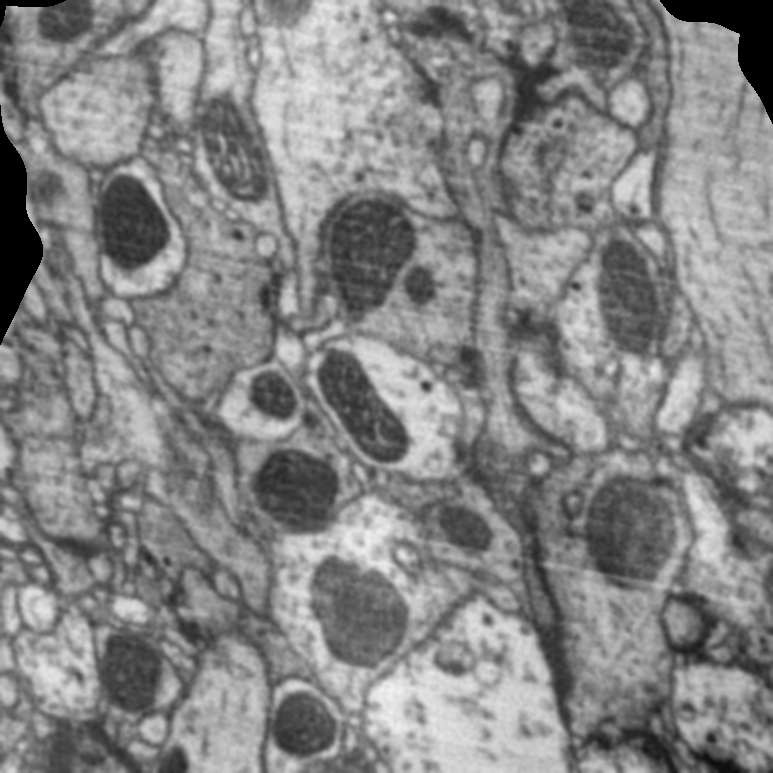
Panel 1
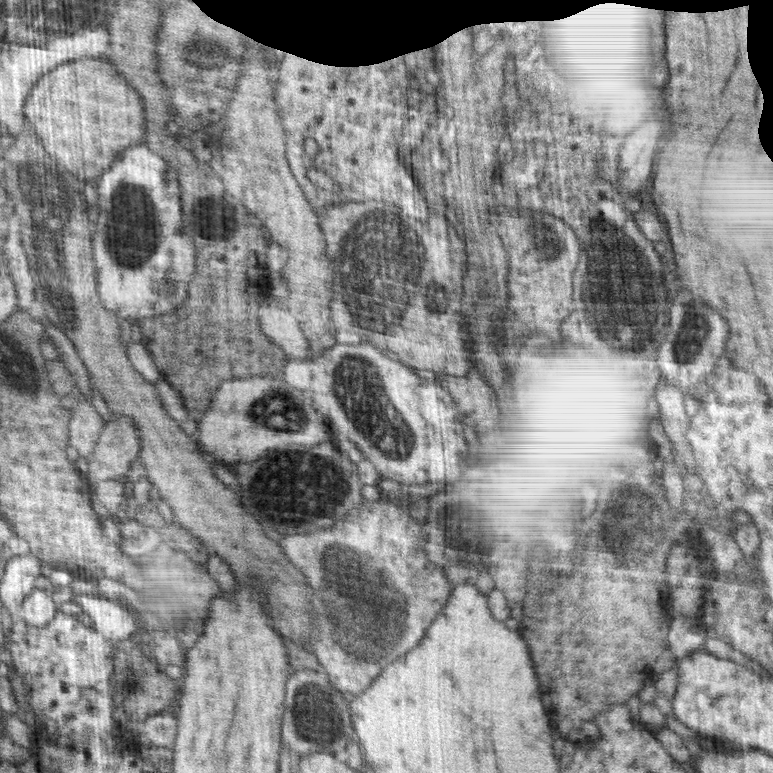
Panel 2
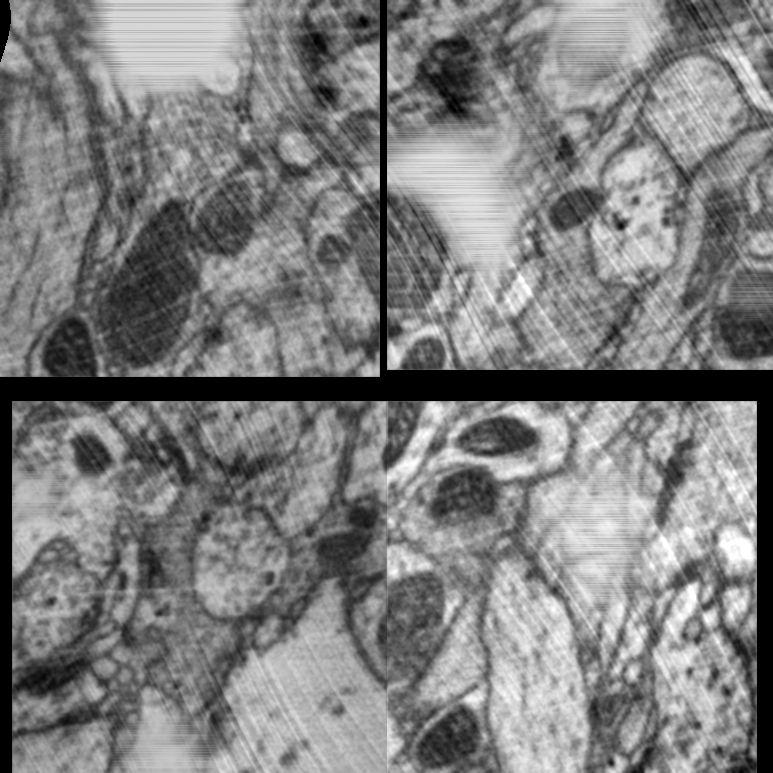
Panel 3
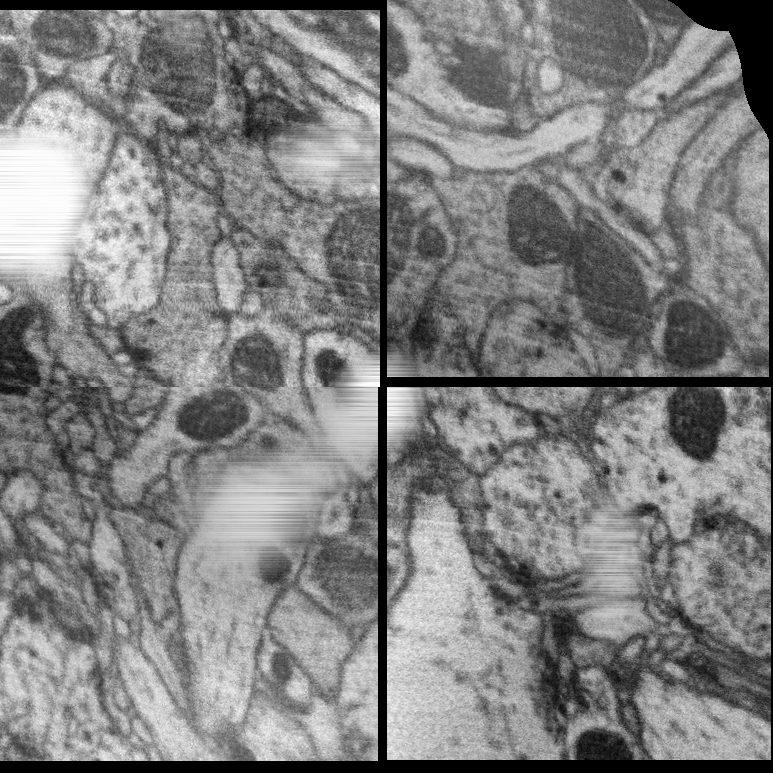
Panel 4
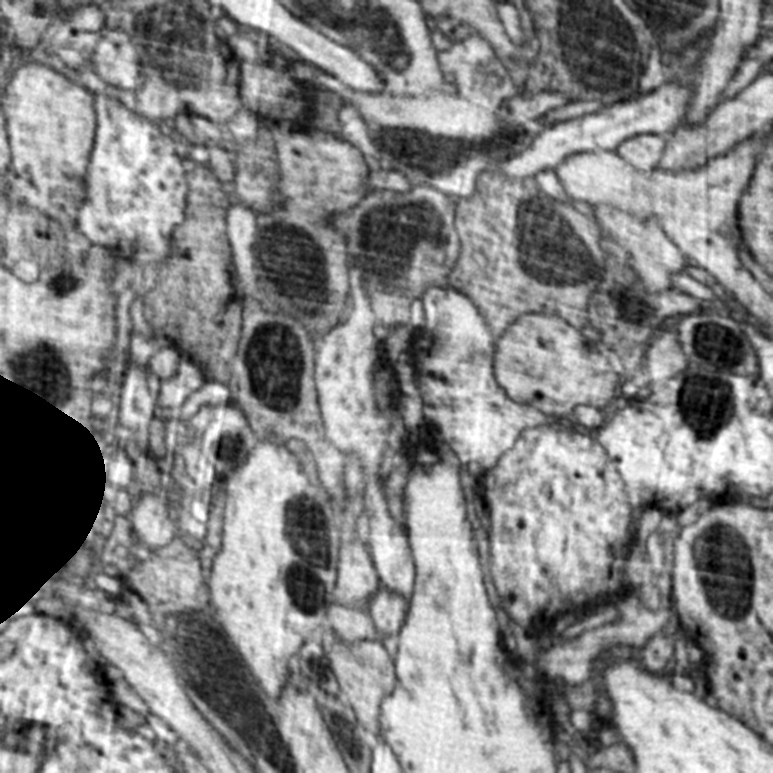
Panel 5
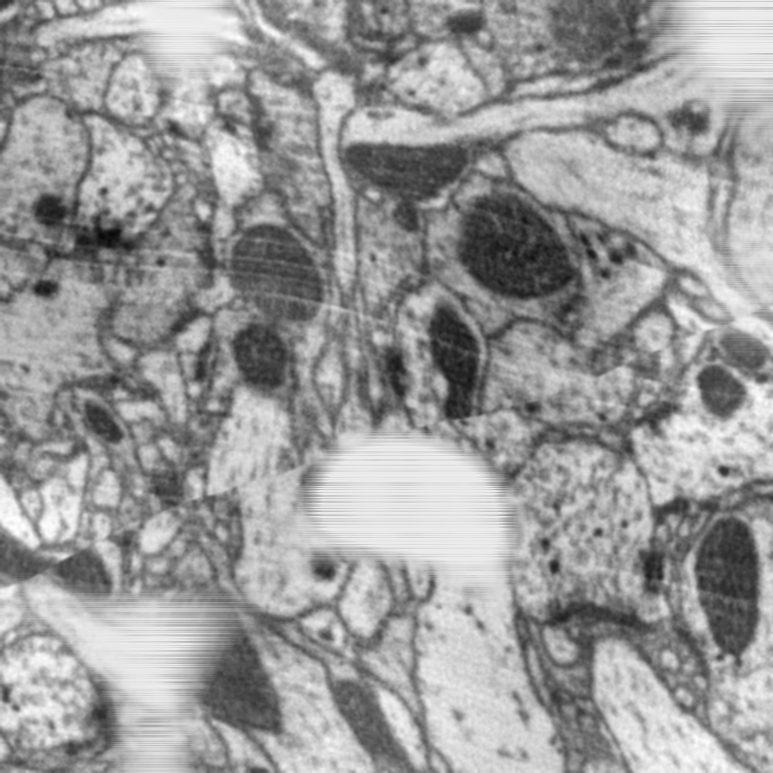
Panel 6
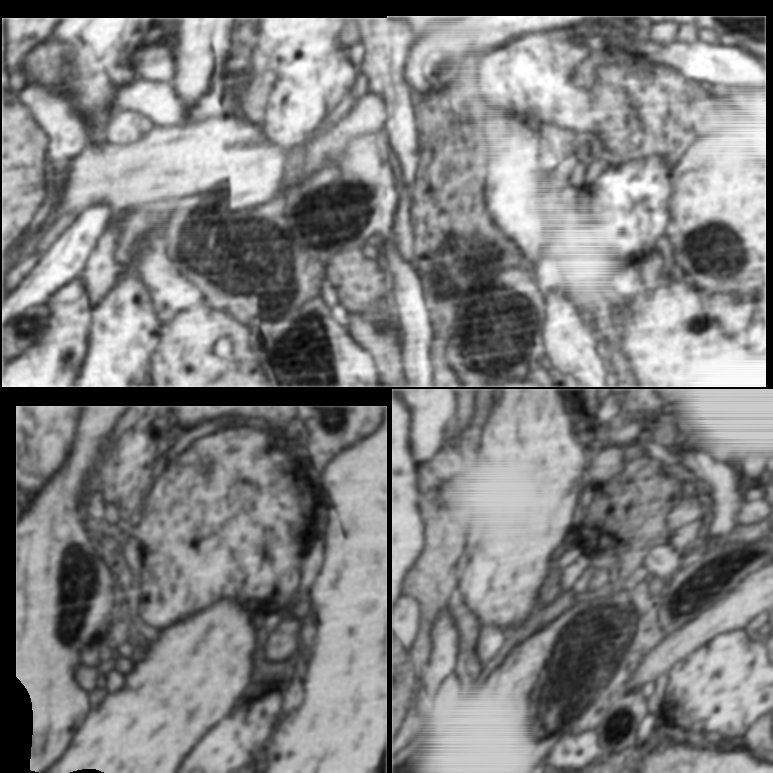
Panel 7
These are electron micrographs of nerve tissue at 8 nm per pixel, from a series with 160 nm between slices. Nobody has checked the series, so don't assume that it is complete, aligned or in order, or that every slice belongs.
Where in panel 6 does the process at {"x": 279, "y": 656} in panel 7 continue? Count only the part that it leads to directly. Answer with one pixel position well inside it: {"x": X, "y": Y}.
{"x": 557, "y": 641}

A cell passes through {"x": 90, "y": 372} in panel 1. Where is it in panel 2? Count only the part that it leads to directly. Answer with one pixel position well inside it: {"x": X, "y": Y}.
{"x": 87, "y": 427}

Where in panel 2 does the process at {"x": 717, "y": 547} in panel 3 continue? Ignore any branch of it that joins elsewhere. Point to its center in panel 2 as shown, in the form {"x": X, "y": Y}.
{"x": 20, "y": 578}

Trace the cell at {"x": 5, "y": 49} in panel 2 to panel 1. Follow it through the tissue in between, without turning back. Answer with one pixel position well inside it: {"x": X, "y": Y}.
{"x": 184, "y": 7}

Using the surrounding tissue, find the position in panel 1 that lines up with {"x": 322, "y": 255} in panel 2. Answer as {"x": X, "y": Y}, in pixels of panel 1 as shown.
{"x": 307, "y": 247}

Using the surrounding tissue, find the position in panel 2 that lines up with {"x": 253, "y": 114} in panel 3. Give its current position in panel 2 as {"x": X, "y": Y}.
{"x": 496, "y": 131}

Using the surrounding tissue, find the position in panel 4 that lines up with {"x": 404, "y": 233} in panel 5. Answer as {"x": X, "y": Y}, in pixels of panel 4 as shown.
{"x": 393, "y": 223}

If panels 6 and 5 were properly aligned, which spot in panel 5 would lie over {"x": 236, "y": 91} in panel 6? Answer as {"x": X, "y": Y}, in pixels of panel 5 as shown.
{"x": 251, "y": 68}

